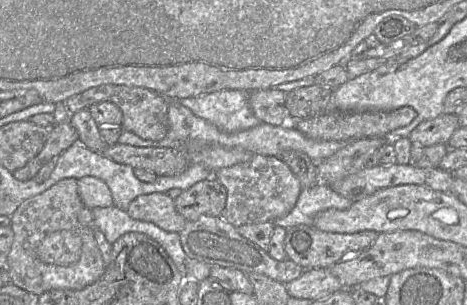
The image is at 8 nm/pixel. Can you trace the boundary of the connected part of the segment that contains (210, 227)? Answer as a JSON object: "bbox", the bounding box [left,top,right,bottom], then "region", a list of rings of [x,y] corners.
{"bbox":[179,215,304,284],"region":[[[202,215],[196,221],[187,221],[179,237],[187,258],[209,265],[236,268],[245,274],[263,274],[283,284],[297,279],[304,270],[288,258],[283,261],[273,259],[257,244],[241,236],[237,228],[221,216]]]}

